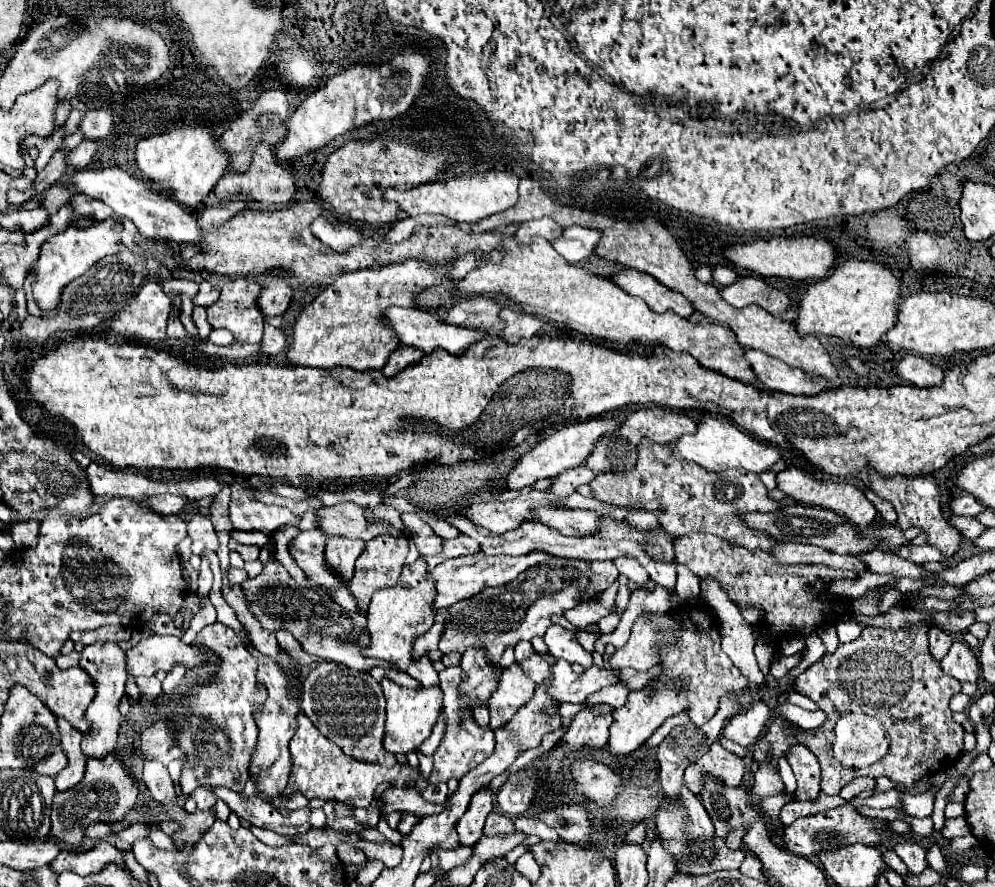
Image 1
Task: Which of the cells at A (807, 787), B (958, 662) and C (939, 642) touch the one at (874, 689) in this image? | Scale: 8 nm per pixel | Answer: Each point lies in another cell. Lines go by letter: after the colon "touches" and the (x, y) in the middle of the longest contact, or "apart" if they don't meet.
A: touches (815, 757)
B: touches (947, 673)
C: touches (928, 646)

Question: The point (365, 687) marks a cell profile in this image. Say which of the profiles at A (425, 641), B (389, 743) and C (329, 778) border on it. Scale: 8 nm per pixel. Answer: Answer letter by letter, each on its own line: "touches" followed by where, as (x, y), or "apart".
A: apart
B: touches (384, 721)
C: touches (340, 747)

